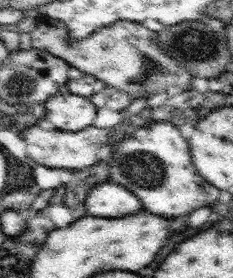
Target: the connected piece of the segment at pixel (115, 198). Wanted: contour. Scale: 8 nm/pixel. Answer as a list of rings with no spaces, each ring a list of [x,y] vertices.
[[[102,183],[86,199],[86,209],[94,217],[124,217],[142,209],[136,195],[116,183]]]

